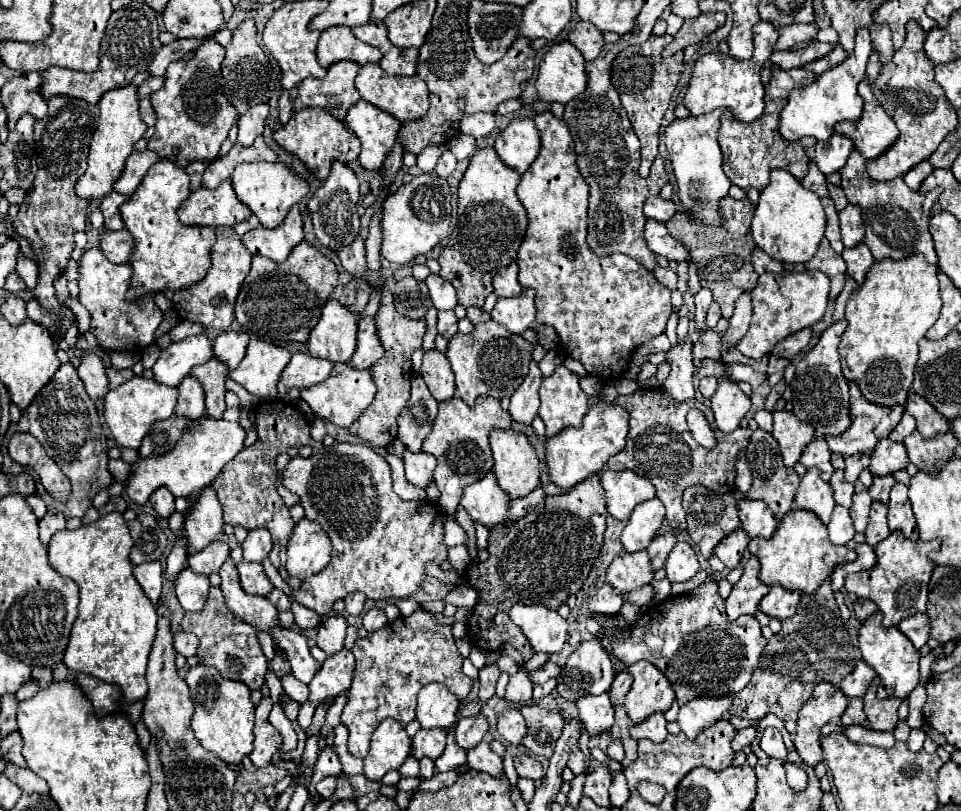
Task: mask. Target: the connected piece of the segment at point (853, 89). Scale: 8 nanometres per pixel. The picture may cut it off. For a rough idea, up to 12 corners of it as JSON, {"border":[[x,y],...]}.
{"border":[[857,29],[837,69],[795,89],[781,111],[787,141],[827,141],[839,121],[859,121],[857,93],[873,47]]}

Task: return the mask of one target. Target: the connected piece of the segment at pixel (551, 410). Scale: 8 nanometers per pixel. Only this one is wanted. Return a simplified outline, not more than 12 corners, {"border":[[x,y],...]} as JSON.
{"border":[[559,365],[543,379],[539,417],[547,439],[581,427],[589,397]]}

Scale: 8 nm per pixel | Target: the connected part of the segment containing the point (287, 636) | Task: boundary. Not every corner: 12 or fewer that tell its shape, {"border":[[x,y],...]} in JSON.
{"border":[[273,627],[273,639],[287,651],[293,675],[309,683],[321,669],[307,639],[293,629]]}

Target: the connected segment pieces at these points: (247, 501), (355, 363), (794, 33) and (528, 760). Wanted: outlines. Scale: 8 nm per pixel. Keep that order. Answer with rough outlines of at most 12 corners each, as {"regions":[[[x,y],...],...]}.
{"regions":[[[259,403],[259,439],[211,487],[225,523],[265,527],[285,545],[295,523],[275,457],[313,439],[293,403]],[[375,319],[357,323],[357,349],[347,361],[353,369],[369,369],[385,349]],[[815,23],[785,25],[779,29],[775,51],[815,39]],[[531,755],[515,757],[519,777],[543,779],[543,765]]]}

